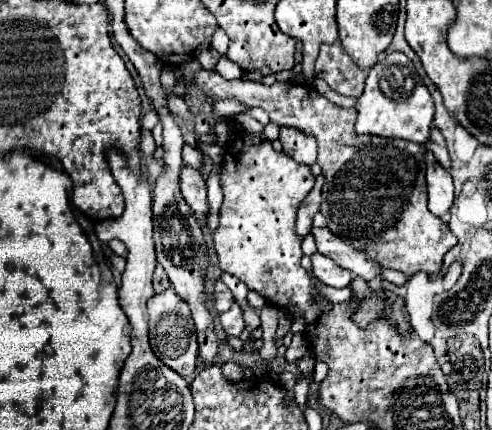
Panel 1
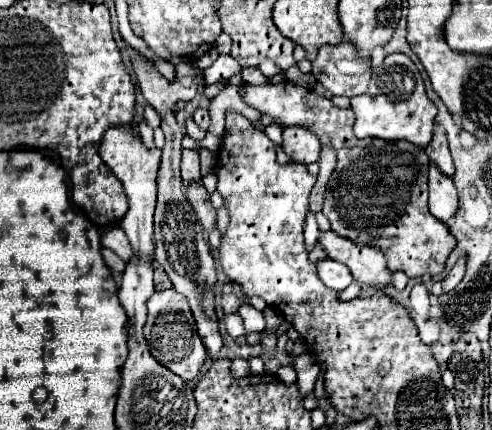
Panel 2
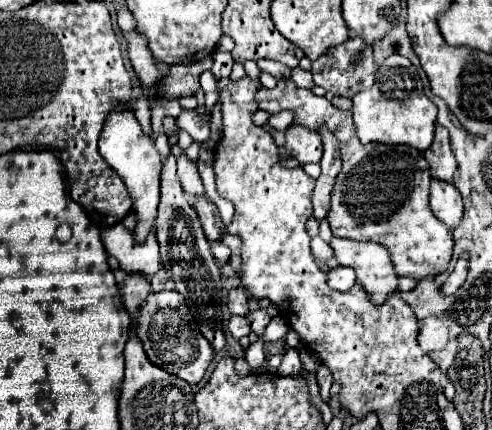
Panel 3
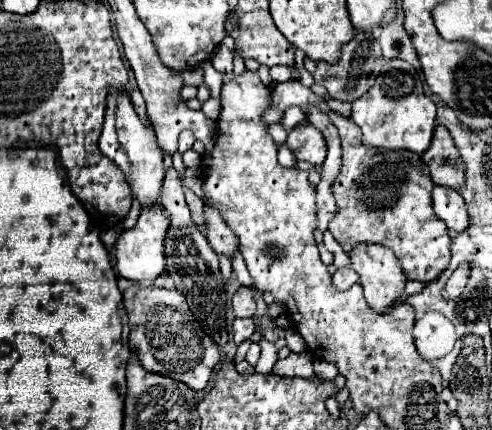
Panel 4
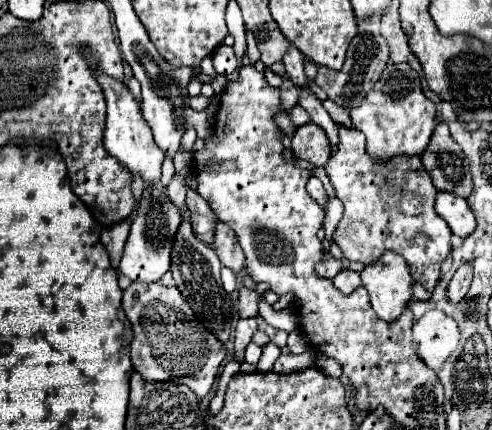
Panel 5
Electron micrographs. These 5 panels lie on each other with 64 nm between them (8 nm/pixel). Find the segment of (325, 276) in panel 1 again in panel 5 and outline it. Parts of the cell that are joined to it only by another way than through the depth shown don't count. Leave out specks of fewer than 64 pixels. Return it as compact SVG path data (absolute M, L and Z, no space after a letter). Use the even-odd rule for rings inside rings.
M342 270L338 276L334 276L332 282L334 282L334 286L336 286L340 292L344 292L344 294L352 294L356 288L362 286L360 274L356 274L356 272L352 272L352 270Z

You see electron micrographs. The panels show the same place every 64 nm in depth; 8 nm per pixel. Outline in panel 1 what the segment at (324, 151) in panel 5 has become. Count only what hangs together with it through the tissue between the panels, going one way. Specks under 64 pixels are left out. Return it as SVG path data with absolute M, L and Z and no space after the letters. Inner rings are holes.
M280 128L280 142L284 146L284 154L294 158L300 164L316 162L316 138L300 132L298 128Z

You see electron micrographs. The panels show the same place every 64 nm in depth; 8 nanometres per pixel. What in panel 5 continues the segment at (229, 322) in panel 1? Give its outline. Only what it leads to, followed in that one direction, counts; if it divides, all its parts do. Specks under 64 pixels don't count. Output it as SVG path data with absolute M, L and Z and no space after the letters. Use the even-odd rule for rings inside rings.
M240 318L236 326L236 340L234 340L234 350L236 350L236 360L242 364L244 362L244 350L250 344L254 332L258 332L258 324L254 318Z

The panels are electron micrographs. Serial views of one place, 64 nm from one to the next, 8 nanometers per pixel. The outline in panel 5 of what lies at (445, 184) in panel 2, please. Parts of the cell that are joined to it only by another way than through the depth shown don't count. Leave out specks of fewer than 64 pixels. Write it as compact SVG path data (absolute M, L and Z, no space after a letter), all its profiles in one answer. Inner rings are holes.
M438 192L436 212L448 222L452 234L462 240L476 230L476 220L472 210L468 208L468 202L454 196L452 192Z

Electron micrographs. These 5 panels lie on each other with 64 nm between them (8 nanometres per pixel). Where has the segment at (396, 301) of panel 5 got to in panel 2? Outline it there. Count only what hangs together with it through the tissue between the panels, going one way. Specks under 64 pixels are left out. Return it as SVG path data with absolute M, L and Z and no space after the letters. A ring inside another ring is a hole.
M334 232L320 234L320 242L332 260L350 268L358 284L374 286L378 290L384 290L388 284L392 284L392 272L388 270L384 252L380 252L380 248L370 244L356 244L348 238L336 236Z

